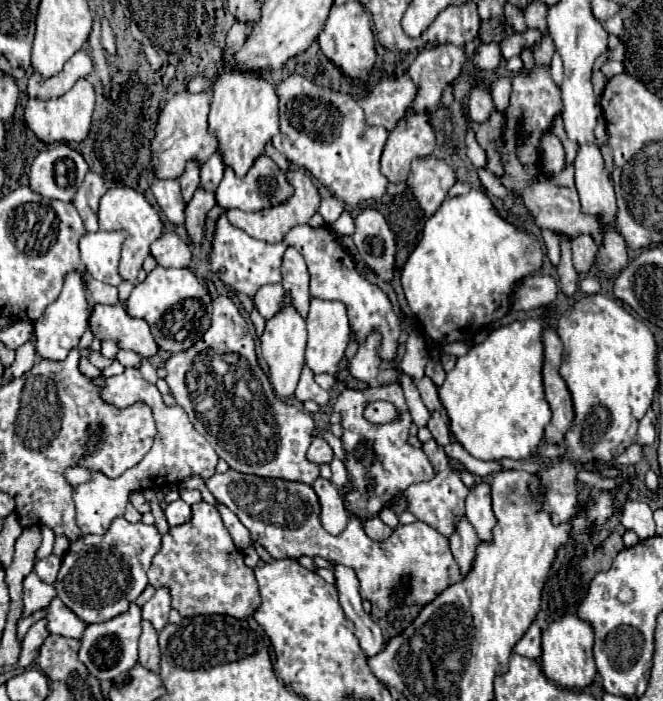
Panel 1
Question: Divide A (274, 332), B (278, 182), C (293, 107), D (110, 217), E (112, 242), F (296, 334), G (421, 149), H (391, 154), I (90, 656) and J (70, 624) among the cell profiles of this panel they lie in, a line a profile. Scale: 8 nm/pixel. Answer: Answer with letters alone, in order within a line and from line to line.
A F
B
C
D
E
G H
I
J

